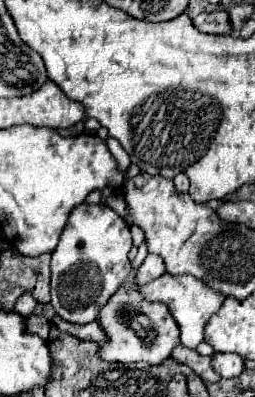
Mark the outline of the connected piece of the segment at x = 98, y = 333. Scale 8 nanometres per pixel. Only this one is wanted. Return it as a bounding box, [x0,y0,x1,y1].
[52,315,108,345]

